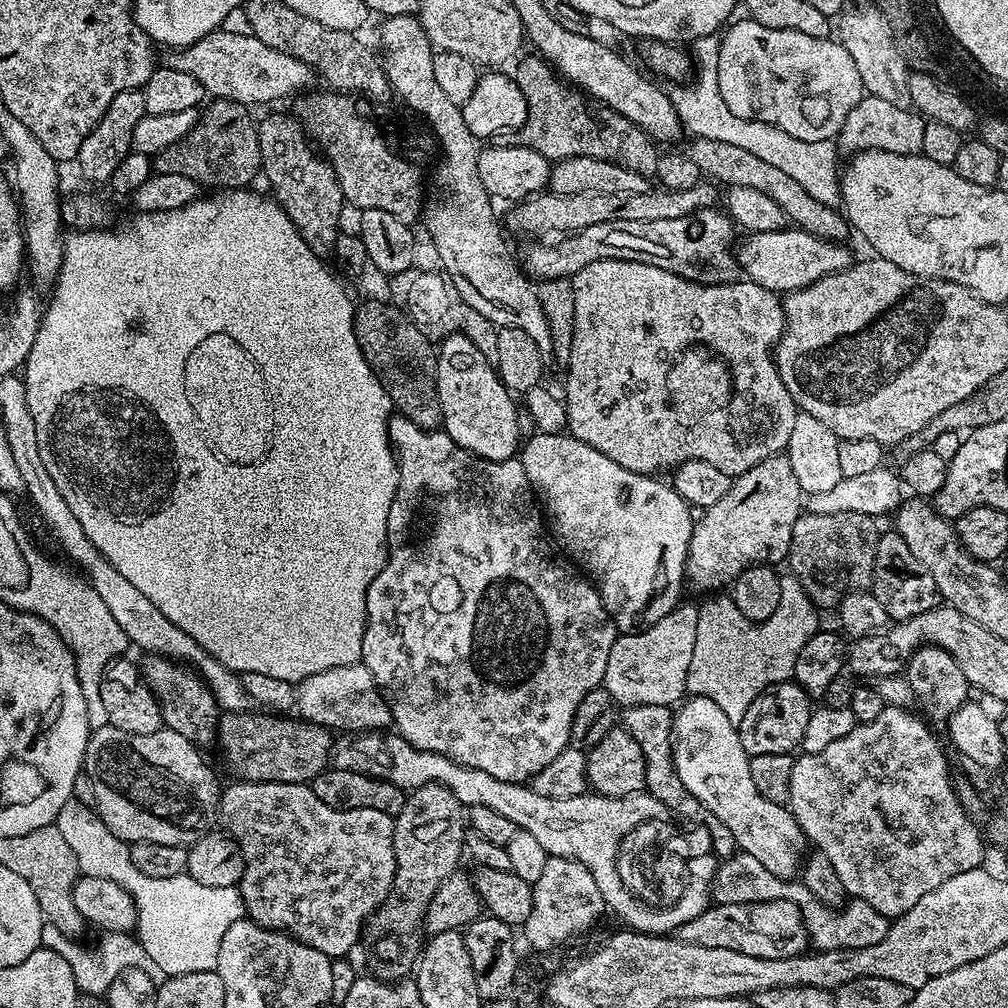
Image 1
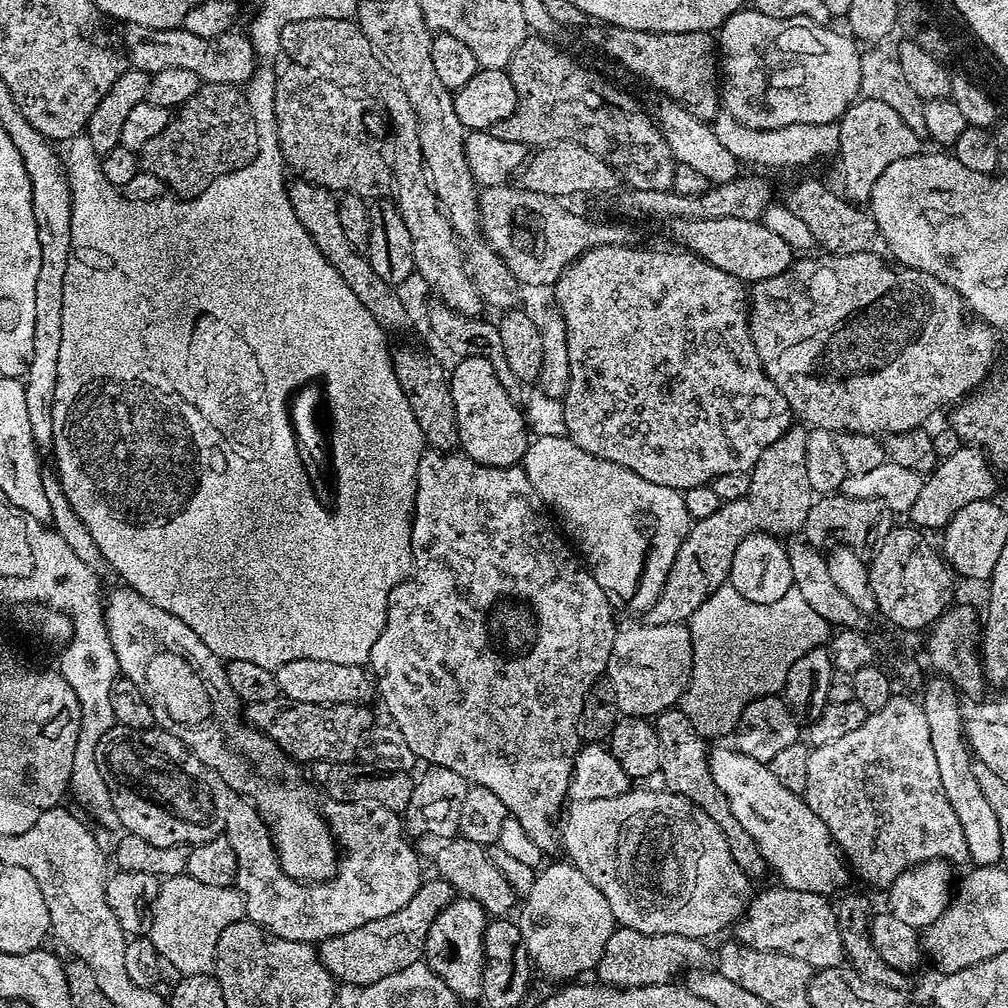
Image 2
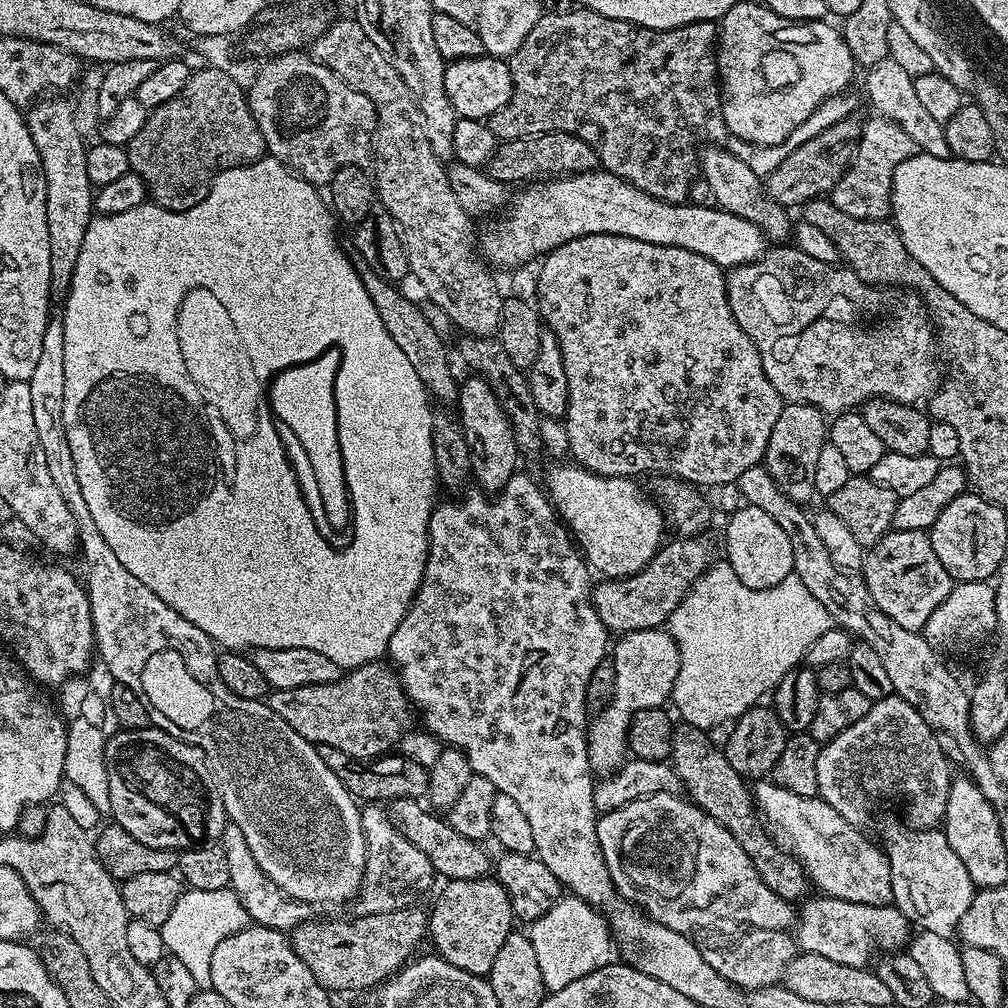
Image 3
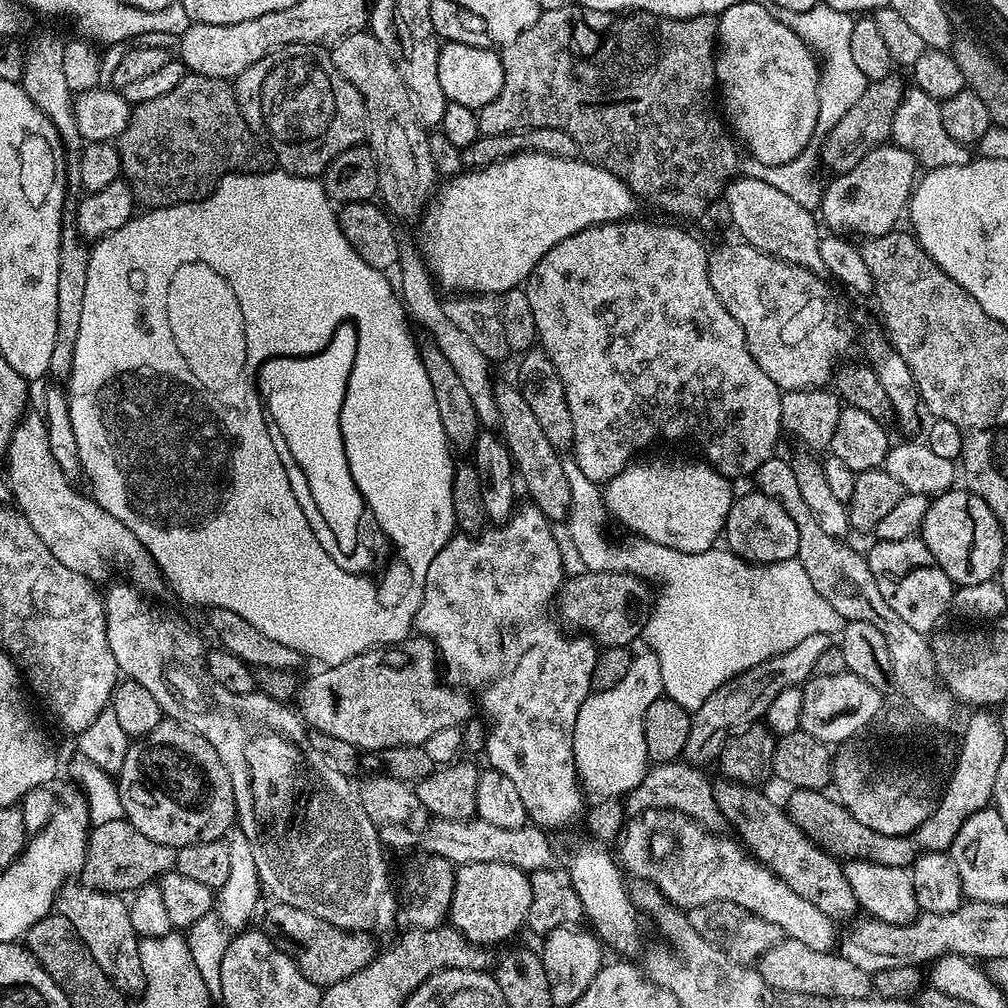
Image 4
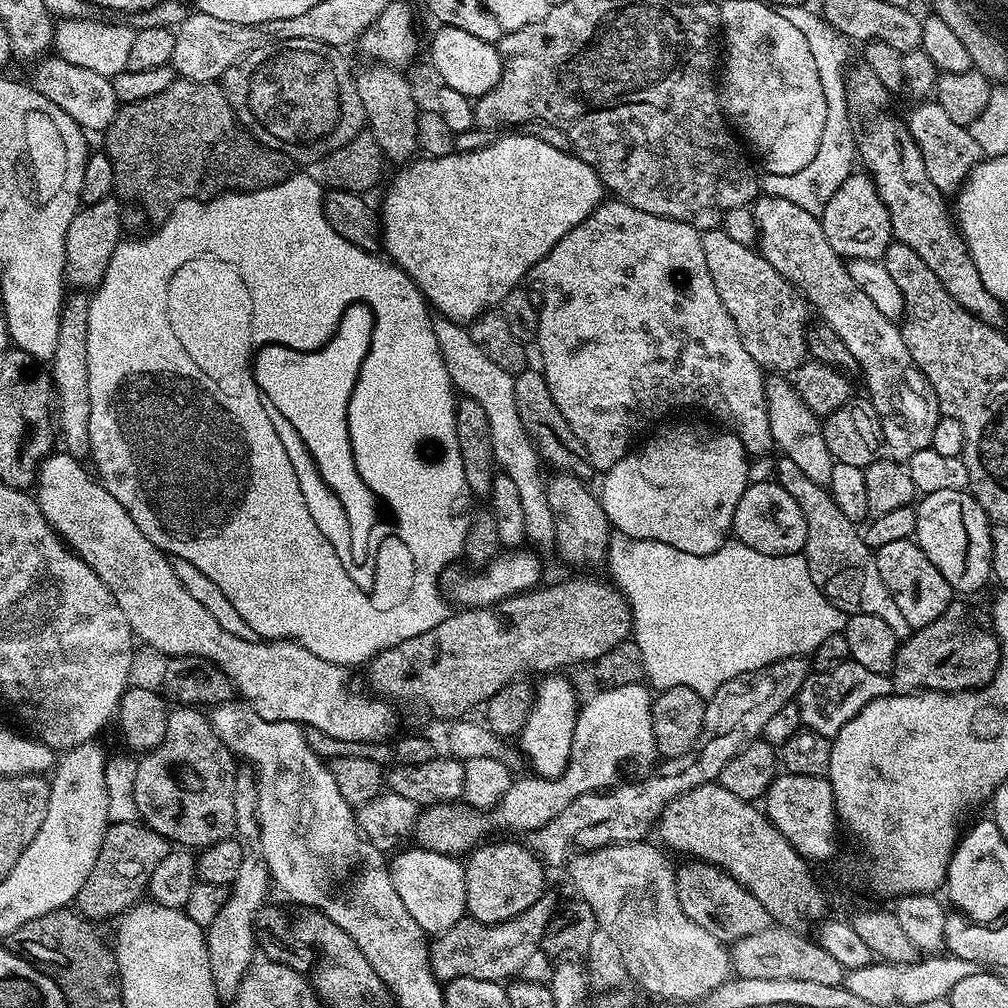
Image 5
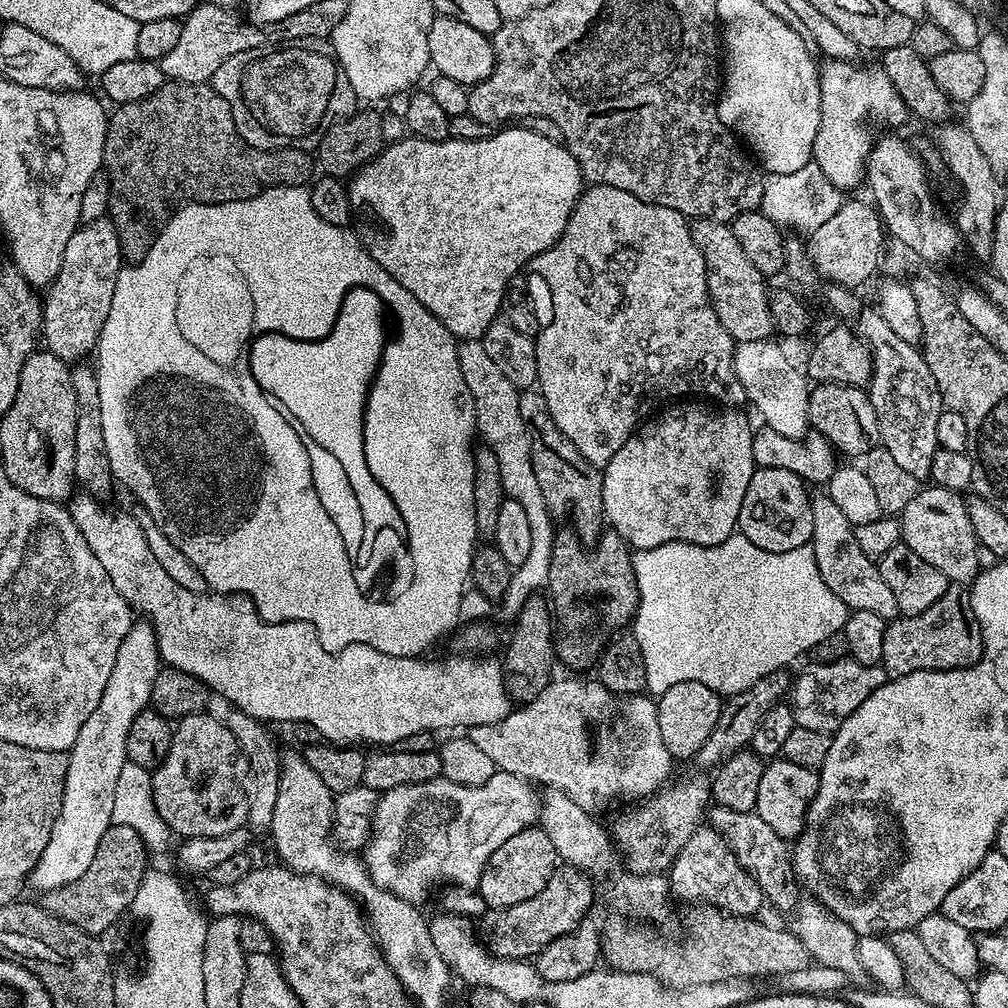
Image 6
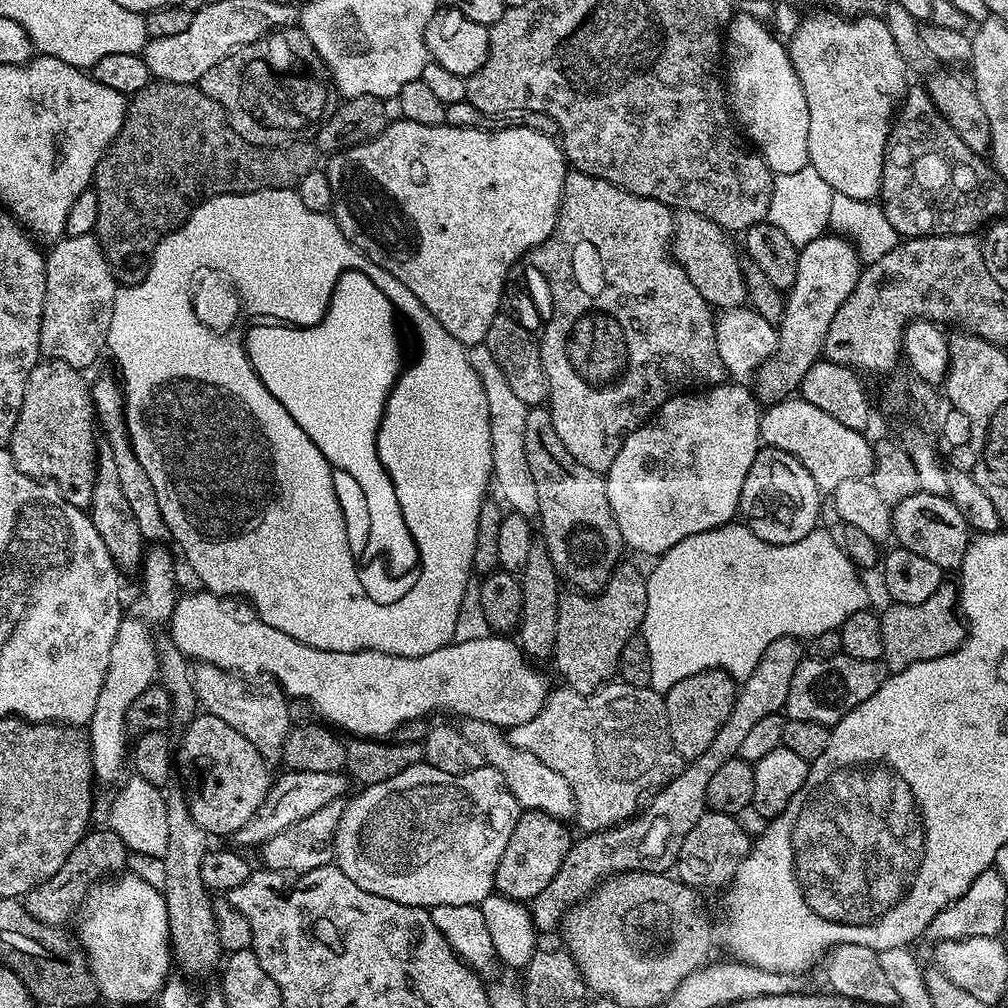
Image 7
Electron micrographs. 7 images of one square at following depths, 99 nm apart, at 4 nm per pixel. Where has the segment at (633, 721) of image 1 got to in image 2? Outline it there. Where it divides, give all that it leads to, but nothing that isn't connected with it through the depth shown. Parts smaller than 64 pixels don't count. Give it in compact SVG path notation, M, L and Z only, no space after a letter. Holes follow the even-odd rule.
M673 706L667 708L665 712L660 713L654 720L658 730L658 740L660 742L660 771L659 775L664 776L664 780L669 789L675 792L677 796L685 796L687 800L696 804L703 812L710 814L714 822L726 834L726 842L730 842L730 854L734 854L734 862L750 878L757 878L763 872L766 872L766 865L754 838L742 830L742 822L734 818L734 810L730 810L730 802L726 802L726 794L718 788L714 778L710 774L708 757L710 748L705 737L701 736L700 731L686 718L686 714L679 707Z

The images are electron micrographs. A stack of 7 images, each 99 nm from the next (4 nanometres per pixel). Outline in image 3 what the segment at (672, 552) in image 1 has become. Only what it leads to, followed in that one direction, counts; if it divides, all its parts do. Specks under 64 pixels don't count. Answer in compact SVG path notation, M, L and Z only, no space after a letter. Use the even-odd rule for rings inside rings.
M556 462L548 472L546 492L552 507L574 537L589 569L610 580L625 580L641 572L665 539L666 516L661 505L647 500L636 484L627 476L595 476L575 462Z

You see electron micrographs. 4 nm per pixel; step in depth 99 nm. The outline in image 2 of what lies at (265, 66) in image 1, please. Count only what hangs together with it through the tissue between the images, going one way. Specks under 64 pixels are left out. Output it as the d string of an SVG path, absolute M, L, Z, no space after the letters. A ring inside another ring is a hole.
M124 24L123 55L131 67L146 73L158 70L191 70L205 84L234 84L244 86L248 83L258 65L255 50L247 35L239 36L236 30L229 30L220 36L202 38L190 34L182 26L179 28L151 28L137 24Z

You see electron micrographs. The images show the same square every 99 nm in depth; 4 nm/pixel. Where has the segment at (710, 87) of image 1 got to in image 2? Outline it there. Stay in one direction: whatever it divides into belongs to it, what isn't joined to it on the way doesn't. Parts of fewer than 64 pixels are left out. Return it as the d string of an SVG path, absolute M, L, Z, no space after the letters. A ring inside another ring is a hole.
M717 115L714 131L718 142L734 154L737 162L744 160L748 164L757 164L760 168L800 168L803 164L812 164L819 156L828 156L840 147L840 126L834 124L795 124L778 130L754 130L750 126L742 126L732 116Z

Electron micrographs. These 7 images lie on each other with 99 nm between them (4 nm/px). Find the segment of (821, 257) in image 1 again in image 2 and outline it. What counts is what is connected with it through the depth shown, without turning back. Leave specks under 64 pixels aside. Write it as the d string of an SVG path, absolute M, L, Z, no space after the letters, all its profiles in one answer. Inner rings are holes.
M698 218L697 220L673 220L672 236L677 245L683 246L689 252L695 252L710 266L718 266L726 274L738 278L742 282L755 282L774 278L774 274L782 274L792 265L794 253L792 247L778 234L766 230L760 220L746 218Z

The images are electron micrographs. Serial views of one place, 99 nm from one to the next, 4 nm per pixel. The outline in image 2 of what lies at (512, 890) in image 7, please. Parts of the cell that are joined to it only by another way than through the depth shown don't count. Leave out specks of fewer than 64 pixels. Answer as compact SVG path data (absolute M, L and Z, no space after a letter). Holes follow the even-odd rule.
M454 898L434 918L434 926L430 926L430 934L426 938L423 963L430 966L450 990L465 1002L481 999L480 983L484 973L484 932L490 923L490 917L483 905L467 898Z

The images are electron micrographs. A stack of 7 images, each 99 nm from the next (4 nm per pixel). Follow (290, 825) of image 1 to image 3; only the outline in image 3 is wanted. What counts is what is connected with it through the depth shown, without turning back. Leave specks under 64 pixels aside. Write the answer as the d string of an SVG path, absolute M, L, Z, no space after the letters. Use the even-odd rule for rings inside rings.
M365 805L360 812L363 834L366 835L367 862L364 867L363 886L360 887L354 907L359 916L393 913L411 907L418 895L426 891L436 879L433 864L418 846L401 834L387 811L382 807ZM230 822L225 825L220 839L220 847L226 854L226 860L229 863L231 880L229 887L242 902L243 908L253 923L264 925L270 929L290 932L302 921L309 919L309 905L288 897L275 882L272 882L272 879L264 874L264 870L256 863L242 831L234 823Z

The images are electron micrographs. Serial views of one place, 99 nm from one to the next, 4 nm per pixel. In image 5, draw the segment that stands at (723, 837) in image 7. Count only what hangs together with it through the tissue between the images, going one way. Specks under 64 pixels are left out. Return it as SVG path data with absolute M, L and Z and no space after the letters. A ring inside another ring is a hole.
M707 862L690 863L675 869L676 891L680 894L682 910L686 910L689 918L698 922L702 930L710 930L710 934L722 942L735 942L773 927L774 921L766 906L762 906L762 902L758 902L750 890L743 888L724 869Z

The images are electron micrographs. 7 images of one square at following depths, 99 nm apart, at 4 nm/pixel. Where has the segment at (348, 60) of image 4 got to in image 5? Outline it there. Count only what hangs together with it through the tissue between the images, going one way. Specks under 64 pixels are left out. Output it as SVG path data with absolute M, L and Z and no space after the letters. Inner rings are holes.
M368 62L365 65L365 68L357 67L354 75L358 98L362 98L364 120L370 134L378 142L385 161L411 161L418 152L416 147L418 107L416 108L416 96L412 93L412 84L403 76L405 73L401 69L393 68L391 64Z

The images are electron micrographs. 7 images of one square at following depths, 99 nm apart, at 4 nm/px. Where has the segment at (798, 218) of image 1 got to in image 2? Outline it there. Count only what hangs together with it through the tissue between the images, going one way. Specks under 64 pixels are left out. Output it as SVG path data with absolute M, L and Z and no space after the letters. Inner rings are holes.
M800 180L788 192L786 207L802 218L802 222L810 230L813 241L821 244L825 253L833 256L845 256L855 252L873 252L875 256L884 256L888 252L886 242L882 238L882 230L878 230L878 222L874 222L871 211L862 209L853 201L845 198L839 191L831 192L820 180Z

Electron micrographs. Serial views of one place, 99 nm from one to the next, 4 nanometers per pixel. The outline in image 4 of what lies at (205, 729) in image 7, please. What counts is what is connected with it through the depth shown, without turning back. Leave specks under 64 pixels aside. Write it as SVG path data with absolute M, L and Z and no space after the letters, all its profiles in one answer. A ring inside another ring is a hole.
M167 718L161 720L160 725L150 734L133 739L128 745L126 756L122 762L122 770L118 773L118 785L120 797L122 798L122 810L124 811L123 819L128 820L134 826L134 830L139 830L150 838L150 842L162 842L171 848L181 848L190 846L194 842L214 842L215 840L224 840L227 832L234 828L237 823L234 790L230 786L230 774L226 774L226 766L222 766L222 758L218 758L218 750L206 742L197 732L191 732L183 724L178 724L174 720Z

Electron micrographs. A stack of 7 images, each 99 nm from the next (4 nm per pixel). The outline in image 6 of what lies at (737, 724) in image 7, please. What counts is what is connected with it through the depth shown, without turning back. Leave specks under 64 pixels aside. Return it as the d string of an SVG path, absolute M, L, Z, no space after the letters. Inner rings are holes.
M696 770L693 776L678 781L673 788L665 786L647 797L637 812L628 812L610 824L612 843L622 853L623 863L624 860L628 863L627 871L638 876L667 873L678 850L701 827L711 800L711 775ZM557 867L550 882L546 882L534 898L526 898L526 902L518 902L518 906L487 913L484 932L482 928L483 943L489 952L502 959L527 961L539 956L543 948L554 942L554 938L570 934L591 913L588 912L592 908L591 882L578 868Z

